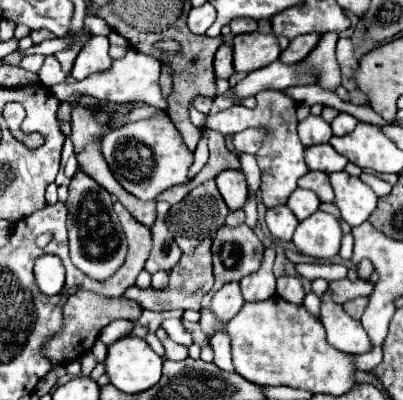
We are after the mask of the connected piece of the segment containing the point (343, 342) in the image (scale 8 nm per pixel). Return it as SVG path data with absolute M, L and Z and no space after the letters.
M330 289L320 297L320 321L324 323L328 343L334 349L352 355L370 351L370 339L362 323L350 317L340 303L334 303Z

